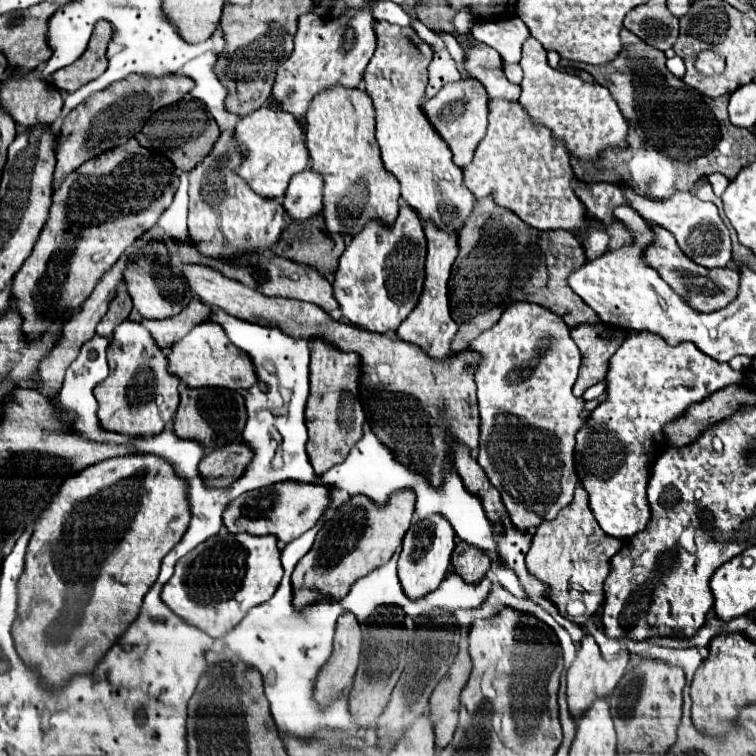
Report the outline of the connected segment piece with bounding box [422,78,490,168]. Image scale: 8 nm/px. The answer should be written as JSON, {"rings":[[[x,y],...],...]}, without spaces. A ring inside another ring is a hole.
{"rings":[[[460,78],[458,82],[450,82],[442,86],[442,90],[434,98],[426,100],[422,106],[430,116],[430,120],[434,122],[438,134],[442,134],[442,138],[450,142],[450,150],[454,150],[454,162],[458,162],[460,168],[472,162],[478,142],[486,136],[488,114],[490,114],[488,102],[490,98],[486,94],[486,88],[478,80],[472,84],[470,78]]]}

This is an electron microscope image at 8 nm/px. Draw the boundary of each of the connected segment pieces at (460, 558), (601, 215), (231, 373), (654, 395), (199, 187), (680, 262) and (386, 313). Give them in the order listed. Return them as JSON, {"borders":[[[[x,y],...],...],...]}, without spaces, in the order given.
{"borders":[[[[458,540],[454,554],[452,554],[452,566],[466,576],[468,582],[478,582],[488,570],[490,570],[490,558],[484,550],[478,550],[462,540]]],[[[592,184],[588,186],[588,190],[576,188],[576,196],[584,202],[588,214],[602,222],[612,222],[612,208],[618,204],[626,204],[620,188],[614,184]]],[[[212,320],[202,322],[182,340],[178,340],[172,346],[172,350],[174,352],[170,352],[168,356],[170,372],[176,374],[180,380],[184,380],[190,388],[222,386],[230,390],[244,390],[244,388],[252,388],[258,382],[250,356],[228,340],[224,328],[218,322],[212,322]]],[[[628,332],[622,346],[616,350],[614,358],[610,358],[610,370],[606,374],[608,380],[608,400],[602,402],[596,410],[590,412],[588,424],[578,430],[576,438],[576,466],[582,484],[590,494],[590,508],[600,528],[614,538],[630,538],[642,532],[652,520],[652,510],[648,504],[648,480],[650,470],[660,452],[668,448],[664,426],[678,420],[692,404],[702,402],[716,390],[730,384],[744,384],[744,372],[732,370],[728,364],[720,364],[706,356],[694,342],[680,342],[678,346],[670,346],[652,332]]],[[[234,134],[230,136],[220,136],[214,144],[214,148],[210,150],[210,154],[194,166],[194,170],[190,170],[190,214],[188,214],[188,232],[190,238],[194,242],[198,242],[198,250],[206,256],[212,258],[224,258],[224,256],[238,256],[246,250],[262,250],[272,246],[282,230],[286,228],[286,210],[278,200],[272,198],[264,198],[260,194],[256,194],[248,182],[244,182],[244,178],[238,178],[236,168],[242,164],[244,154],[234,138]]],[[[652,224],[650,226],[654,232],[654,242],[650,246],[646,246],[644,250],[644,260],[650,268],[658,270],[662,280],[678,294],[684,298],[684,302],[696,310],[696,312],[716,312],[724,306],[728,306],[736,294],[738,294],[738,286],[740,286],[740,274],[736,268],[702,268],[698,264],[694,264],[688,256],[684,256],[684,252],[678,248],[672,232],[668,232],[662,226]]],[[[402,206],[392,228],[384,222],[368,222],[346,246],[336,270],[334,296],[342,316],[370,332],[396,330],[418,304],[424,284],[424,260],[424,224],[414,208]]]]}

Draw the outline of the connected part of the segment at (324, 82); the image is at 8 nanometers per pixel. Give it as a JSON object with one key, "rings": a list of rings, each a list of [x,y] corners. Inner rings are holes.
{"rings":[[[346,8],[344,14],[340,14],[338,18],[320,18],[312,12],[300,16],[298,34],[294,38],[294,52],[278,68],[274,94],[272,94],[274,100],[282,106],[282,110],[302,120],[310,100],[320,90],[334,84],[342,84],[350,88],[358,86],[362,80],[362,72],[376,50],[374,22],[376,20],[370,8],[362,8],[362,10]]]}

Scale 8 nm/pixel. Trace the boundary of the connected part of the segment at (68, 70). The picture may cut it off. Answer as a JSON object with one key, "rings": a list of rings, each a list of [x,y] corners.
{"rings":[[[98,20],[96,26],[94,26],[94,34],[92,34],[92,38],[88,42],[86,52],[74,64],[58,70],[52,76],[52,84],[56,88],[74,92],[80,86],[88,84],[90,80],[98,78],[106,70],[106,66],[108,66],[106,46],[108,46],[110,38],[112,38],[110,22],[108,20]]]}

